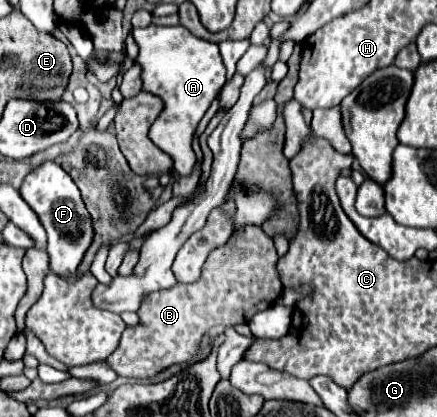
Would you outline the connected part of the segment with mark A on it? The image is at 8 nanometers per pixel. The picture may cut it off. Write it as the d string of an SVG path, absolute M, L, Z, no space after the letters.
M148 26L134 28L132 36L138 44L138 56L134 64L142 68L142 90L150 92L164 102L164 110L150 126L148 138L164 150L180 176L188 176L194 166L192 138L196 128L226 84L226 68L218 52L218 44L200 40L184 26Z

